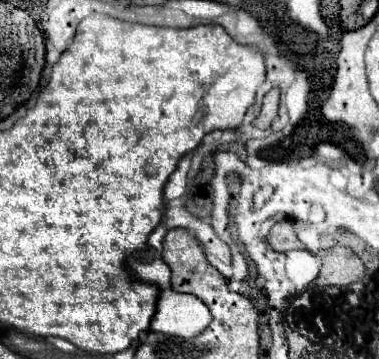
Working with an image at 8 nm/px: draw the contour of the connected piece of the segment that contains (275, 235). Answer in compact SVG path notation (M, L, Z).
M283 221L283 223L275 223L267 235L267 243L275 249L275 251L293 251L293 249L303 249L301 241L295 235L295 229L291 223Z

